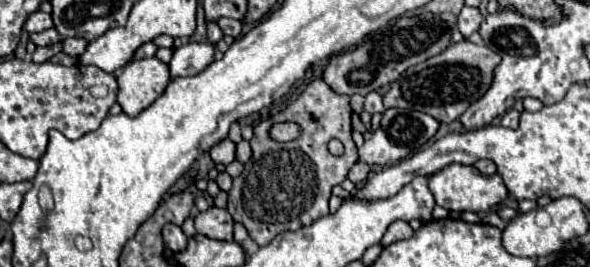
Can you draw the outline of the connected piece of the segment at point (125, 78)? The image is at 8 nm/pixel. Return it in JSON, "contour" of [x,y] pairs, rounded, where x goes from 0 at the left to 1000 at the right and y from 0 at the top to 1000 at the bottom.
{"contour":[[[259,210],[246,225],[222,225],[198,307],[198,382],[212,427],[232,434],[280,345],[283,315],[290,307],[290,277],[286,247]]]}

